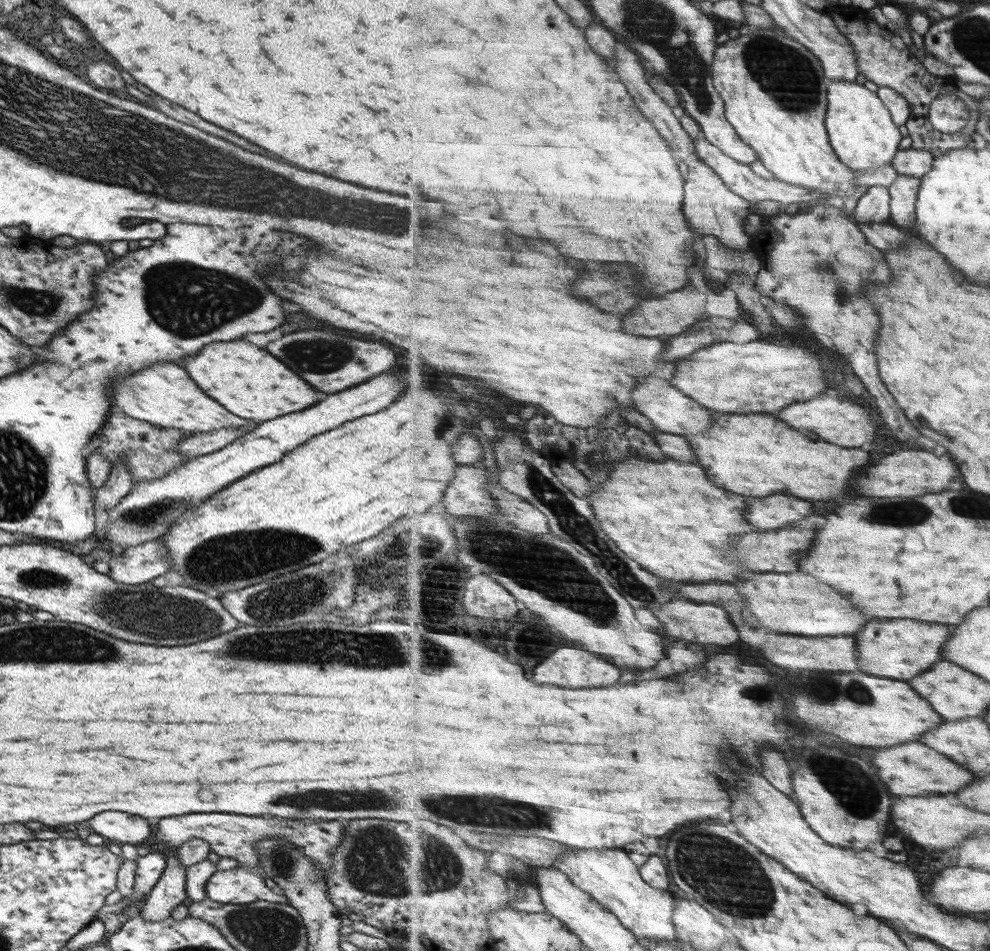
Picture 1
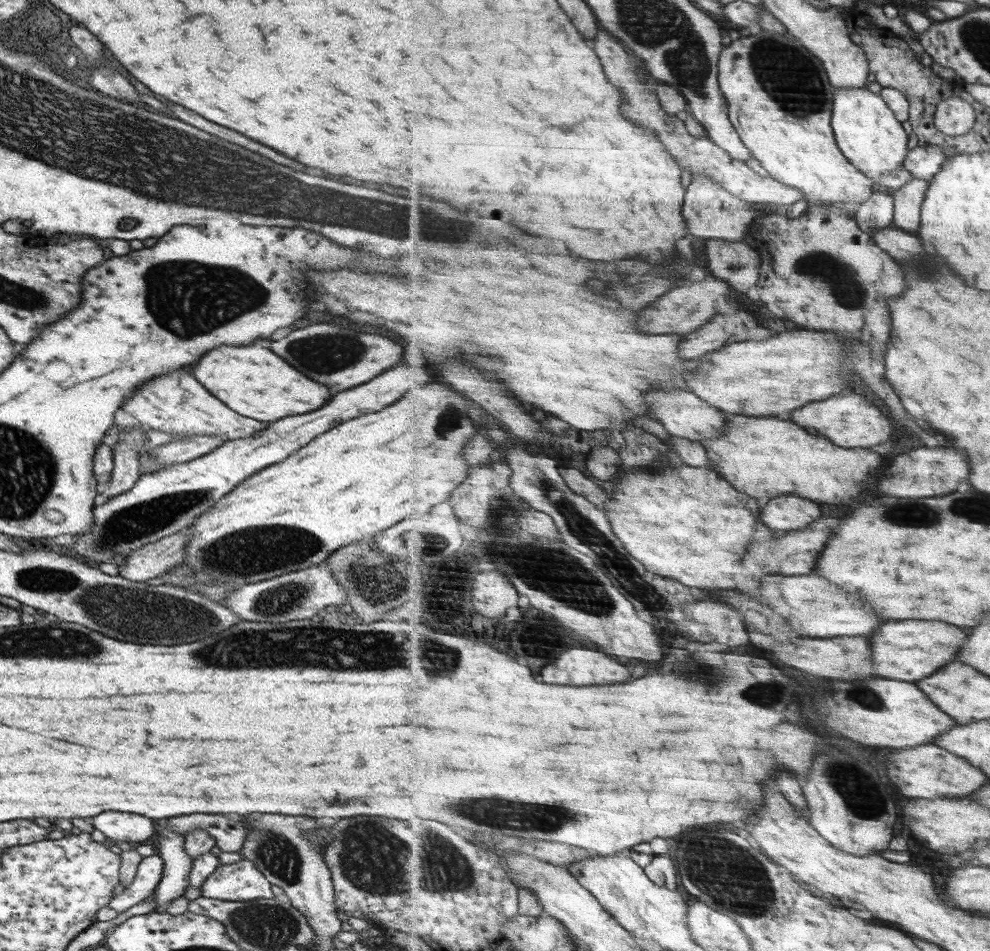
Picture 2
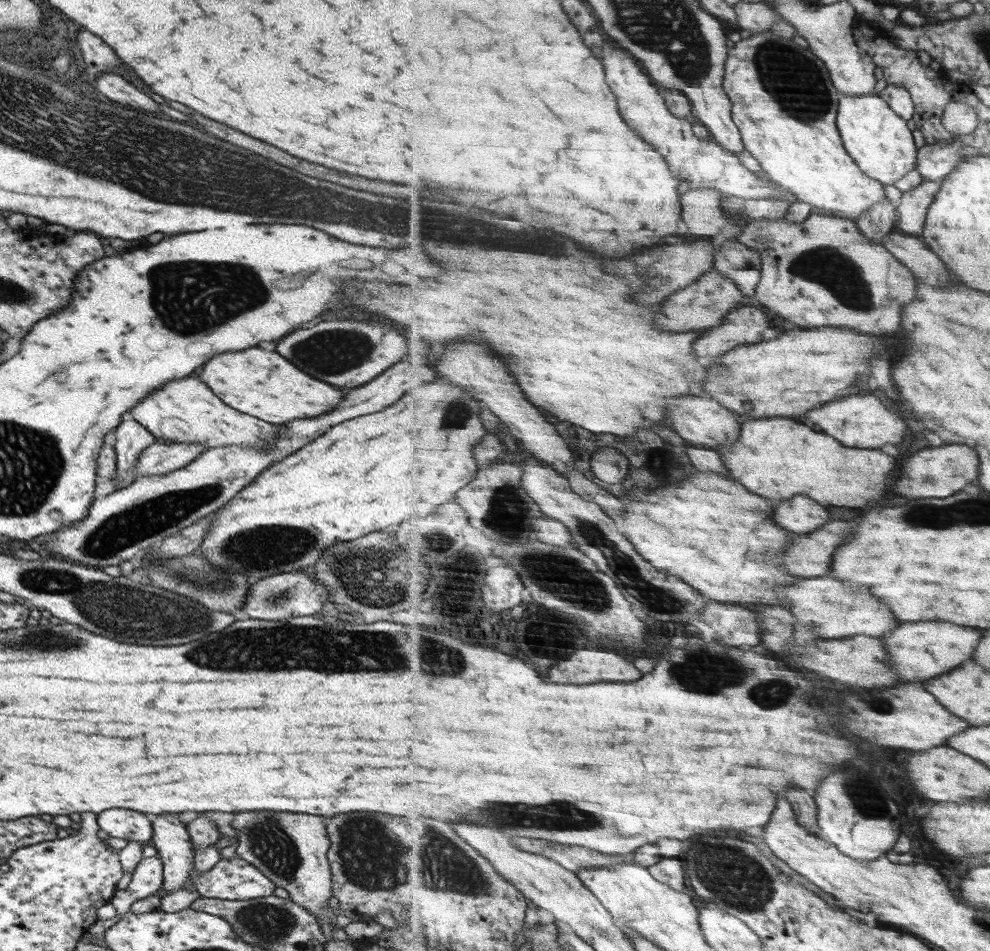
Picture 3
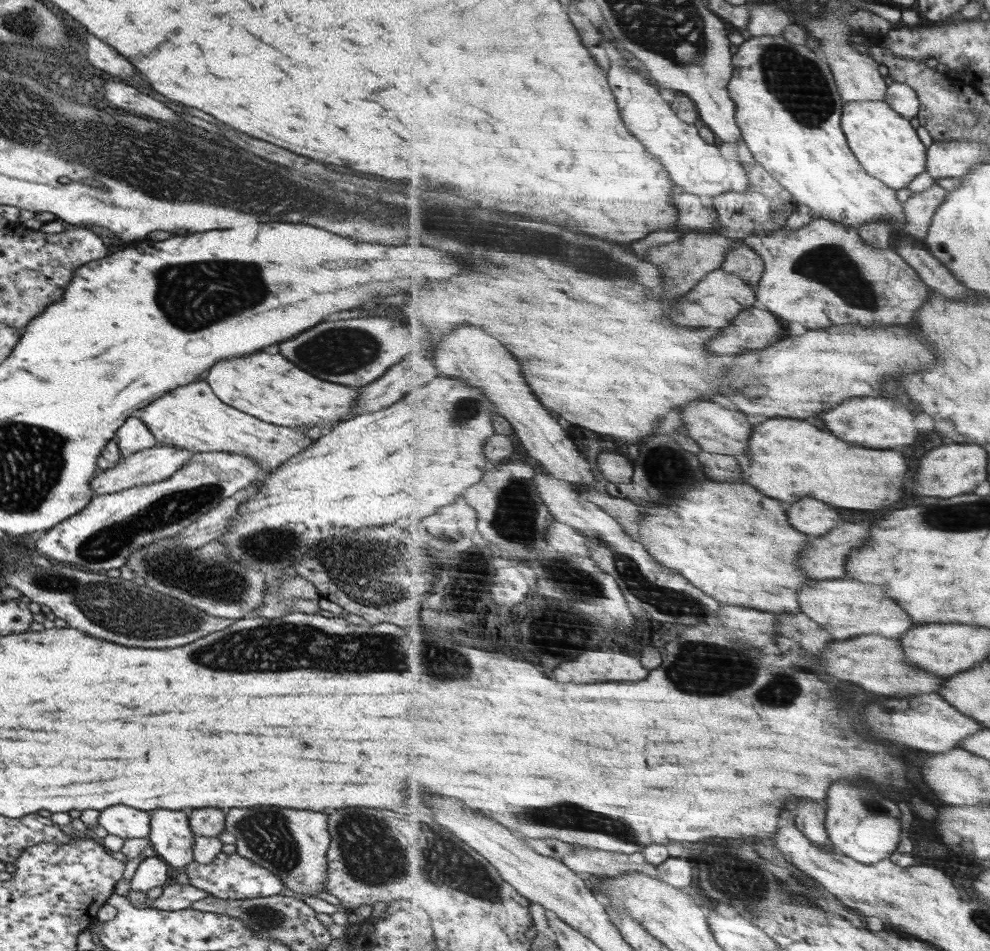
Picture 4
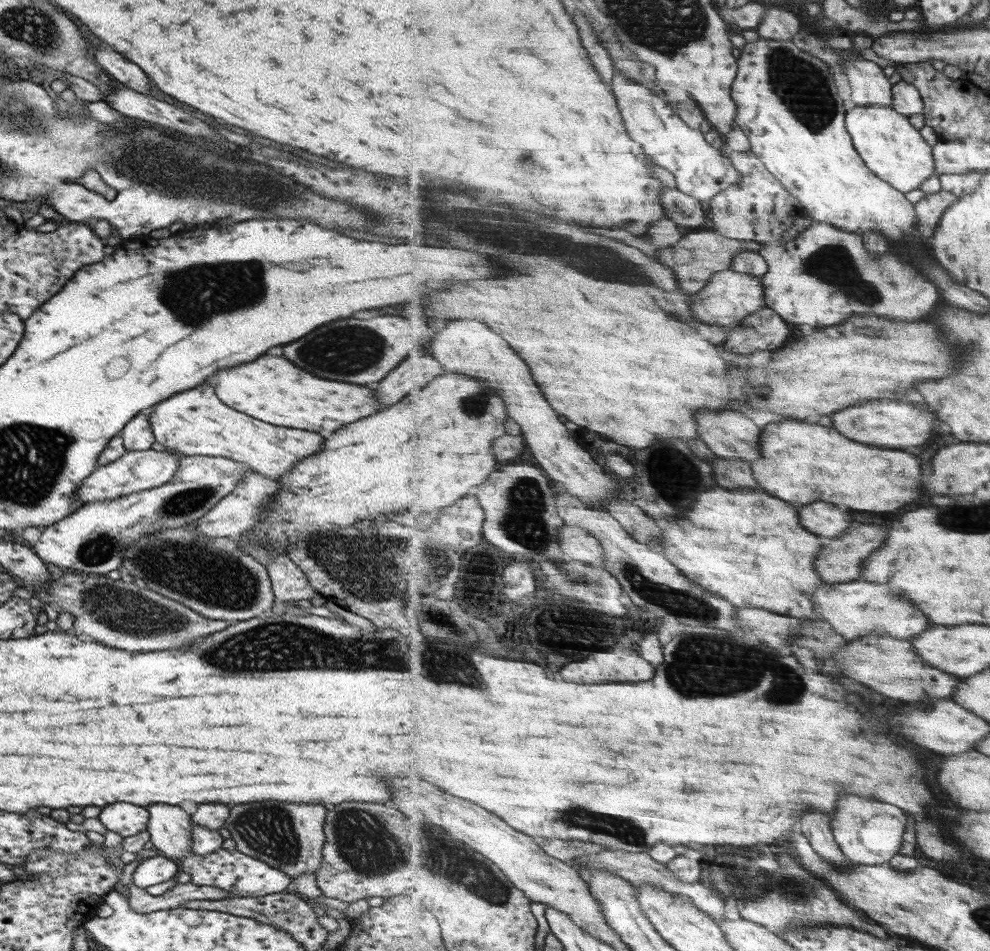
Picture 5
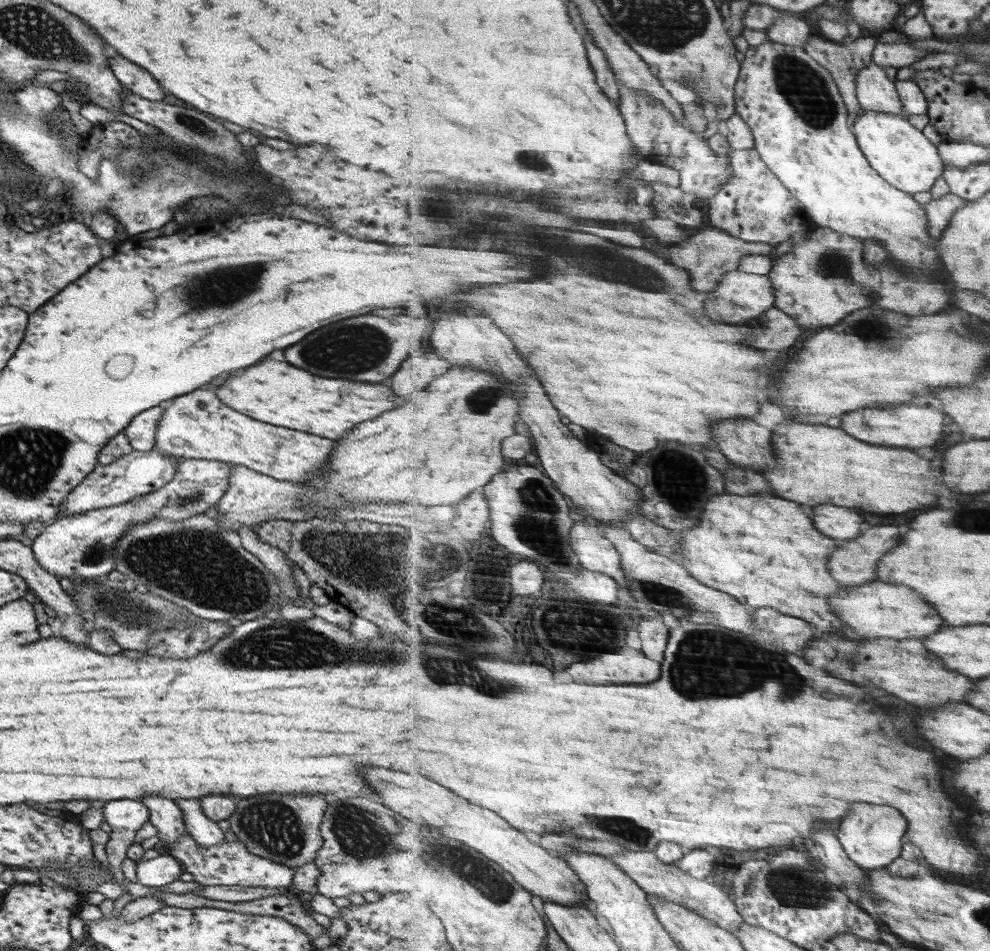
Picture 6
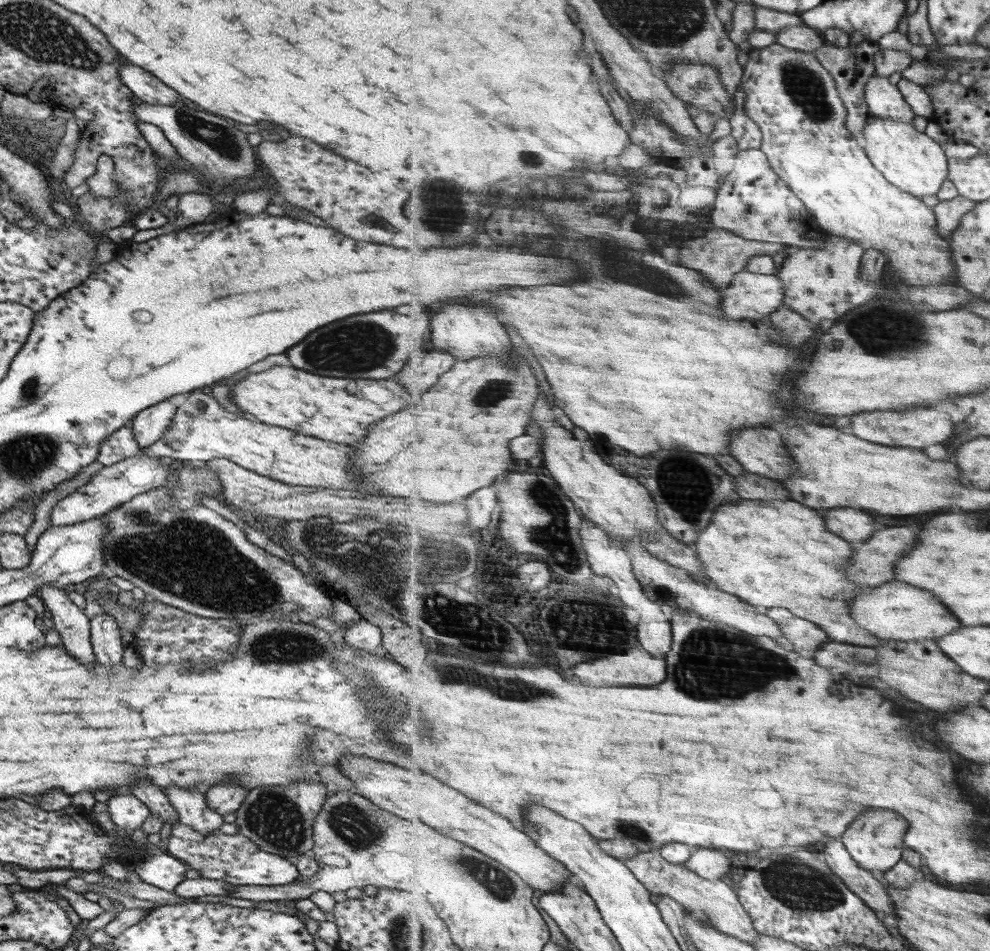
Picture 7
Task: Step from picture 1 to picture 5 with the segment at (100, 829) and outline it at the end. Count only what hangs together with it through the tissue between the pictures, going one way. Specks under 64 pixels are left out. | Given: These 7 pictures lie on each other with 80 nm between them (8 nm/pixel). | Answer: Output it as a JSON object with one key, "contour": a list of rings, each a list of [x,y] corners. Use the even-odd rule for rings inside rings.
{"contour":[[[115,802],[115,804],[102,808],[97,818],[107,830],[119,834],[123,839],[146,828],[148,812],[141,806],[133,806],[127,802]]]}

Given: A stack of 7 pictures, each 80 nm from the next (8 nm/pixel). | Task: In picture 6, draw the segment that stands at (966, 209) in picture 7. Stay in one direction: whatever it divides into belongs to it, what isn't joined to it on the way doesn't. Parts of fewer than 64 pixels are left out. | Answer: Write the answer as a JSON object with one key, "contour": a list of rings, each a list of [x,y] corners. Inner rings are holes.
{"contour":[[[953,193],[946,194],[943,198],[932,197],[931,201],[924,205],[929,217],[928,229],[931,236],[935,239],[943,236],[955,213],[963,209],[967,203],[966,198]]]}

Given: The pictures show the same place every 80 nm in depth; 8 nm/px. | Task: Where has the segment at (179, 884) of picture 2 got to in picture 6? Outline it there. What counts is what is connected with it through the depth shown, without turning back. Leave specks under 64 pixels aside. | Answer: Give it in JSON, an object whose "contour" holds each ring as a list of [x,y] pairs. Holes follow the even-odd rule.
{"contour":[[[161,796],[141,798],[148,810],[148,821],[157,829],[159,841],[165,841],[168,848],[185,833],[180,808]]]}

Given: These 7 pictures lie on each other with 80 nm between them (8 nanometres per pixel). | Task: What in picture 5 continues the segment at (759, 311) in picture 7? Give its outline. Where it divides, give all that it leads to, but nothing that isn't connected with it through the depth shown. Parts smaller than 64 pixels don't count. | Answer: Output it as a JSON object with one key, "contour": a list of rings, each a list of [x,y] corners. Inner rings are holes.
{"contour":[[[733,269],[717,272],[701,292],[691,295],[693,317],[715,328],[733,328],[744,318],[767,306],[765,289],[763,278],[752,274],[735,272]]]}

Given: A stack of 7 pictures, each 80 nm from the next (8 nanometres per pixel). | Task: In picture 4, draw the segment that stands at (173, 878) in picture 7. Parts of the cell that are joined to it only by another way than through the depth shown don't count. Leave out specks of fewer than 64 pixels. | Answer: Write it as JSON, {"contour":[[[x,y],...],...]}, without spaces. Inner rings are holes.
{"contour":[[[145,857],[137,866],[129,881],[129,892],[147,892],[155,886],[170,882],[169,868],[159,857]]]}

